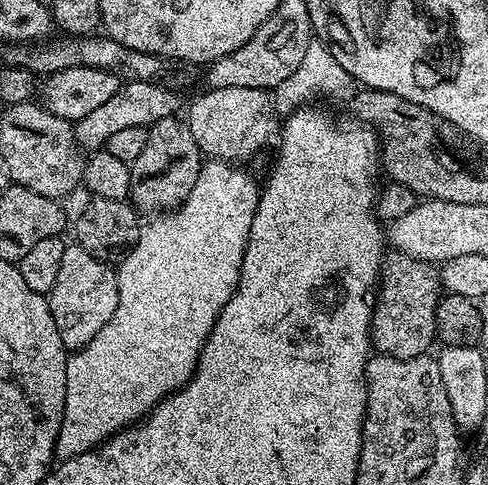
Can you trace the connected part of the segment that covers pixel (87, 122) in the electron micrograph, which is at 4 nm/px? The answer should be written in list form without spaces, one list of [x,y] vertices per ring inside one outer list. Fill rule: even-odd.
[[[123,82],[117,92],[105,104],[86,116],[81,116],[73,125],[75,128],[75,140],[84,151],[94,152],[106,147],[109,136],[115,136],[125,128],[142,126],[149,128],[157,120],[162,118],[174,118],[180,113],[180,91],[166,90],[161,84],[145,84],[144,82]]]

